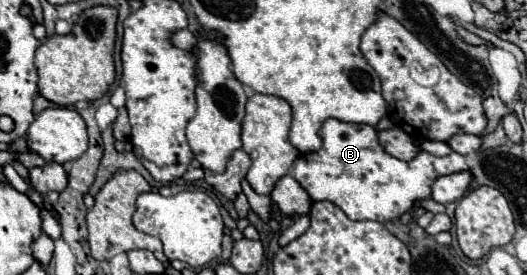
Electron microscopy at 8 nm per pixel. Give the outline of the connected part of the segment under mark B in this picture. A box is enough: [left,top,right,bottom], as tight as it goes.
[294,119,468,223]

